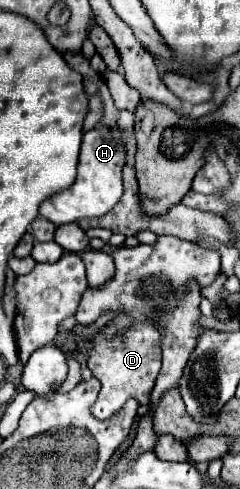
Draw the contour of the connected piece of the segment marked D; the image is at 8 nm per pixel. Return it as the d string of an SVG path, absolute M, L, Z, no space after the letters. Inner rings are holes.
M161 236L153 246L139 244L137 248L117 248L111 256L115 262L113 278L99 288L87 288L81 298L79 312L75 314L75 320L81 326L93 324L107 310L129 314L134 321L131 328L123 336L114 338L113 342L107 342L107 339L77 341L77 350L87 354L87 366L101 382L99 398L91 408L91 414L97 420L111 418L129 398L137 398L139 404L151 404L155 378L161 370L161 332L155 321L158 316L155 312L159 312L163 306L165 310L177 306L185 294L183 284L187 280L195 278L199 286L209 286L211 280L215 280L219 274L219 254L215 250L203 250L193 242L173 236ZM159 294L165 298L165 302L159 300Z

